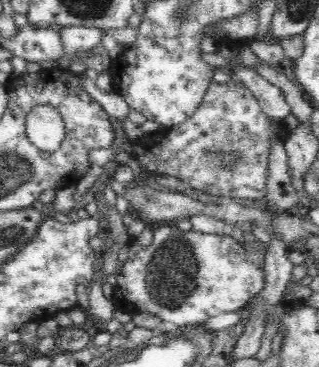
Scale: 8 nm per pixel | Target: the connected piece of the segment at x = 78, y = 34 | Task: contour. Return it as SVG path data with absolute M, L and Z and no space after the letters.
M63 26L59 36L65 51L63 57L58 61L60 68L68 69L74 53L89 51L101 45L103 32L96 27Z

